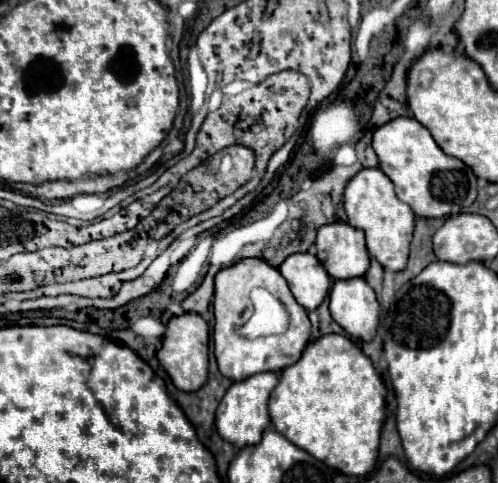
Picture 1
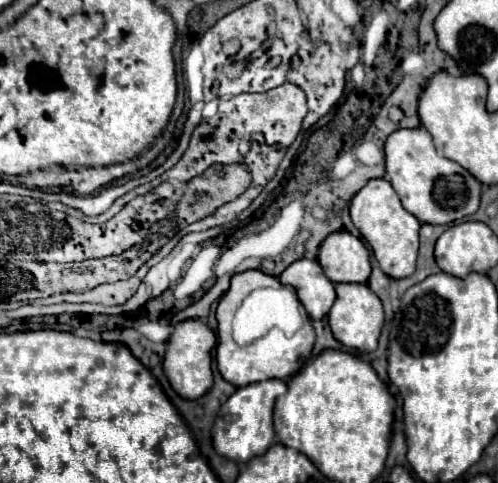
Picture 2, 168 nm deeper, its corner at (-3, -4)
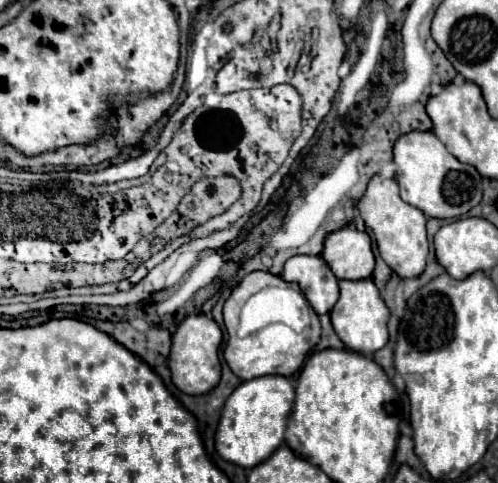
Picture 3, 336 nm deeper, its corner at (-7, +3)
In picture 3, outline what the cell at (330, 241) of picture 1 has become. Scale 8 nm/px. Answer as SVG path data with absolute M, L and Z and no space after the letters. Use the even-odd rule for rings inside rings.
M347 225L339 231L329 233L325 239L325 249L321 255L337 279L367 279L367 277L371 277L373 267L375 267L375 257L371 251L369 235L365 231L357 231L353 225Z

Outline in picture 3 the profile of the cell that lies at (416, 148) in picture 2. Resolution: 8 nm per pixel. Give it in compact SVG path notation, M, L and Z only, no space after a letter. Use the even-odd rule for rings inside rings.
M409 131L401 135L393 145L393 161L397 165L395 181L399 183L401 199L421 209L425 217L461 217L481 201L481 175L477 169L451 155L433 131Z

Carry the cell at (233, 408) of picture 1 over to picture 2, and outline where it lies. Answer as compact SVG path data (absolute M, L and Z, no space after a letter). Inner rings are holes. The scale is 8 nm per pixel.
M263 380L243 388L237 388L229 400L221 406L219 416L213 426L213 446L215 450L235 462L247 462L251 456L261 456L275 442L273 432L273 406L279 394L287 392L283 380Z

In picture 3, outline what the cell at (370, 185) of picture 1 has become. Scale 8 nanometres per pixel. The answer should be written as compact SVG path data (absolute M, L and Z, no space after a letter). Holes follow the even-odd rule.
M373 175L365 195L357 201L357 209L365 221L365 225L373 231L379 255L383 261L399 275L399 277L419 277L425 269L429 243L425 235L425 215L407 205L399 197L399 187L395 179L385 179L381 175Z

